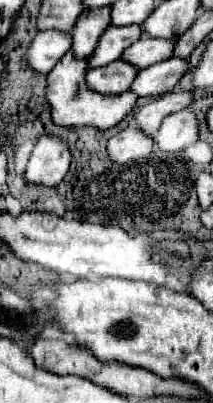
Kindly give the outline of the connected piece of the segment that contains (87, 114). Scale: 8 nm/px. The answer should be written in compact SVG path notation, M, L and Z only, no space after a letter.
M66 52L62 60L48 74L48 102L52 106L52 120L62 126L96 126L100 130L108 130L122 122L136 106L138 96L134 92L122 92L120 96L100 96L92 92L88 84L84 84L84 76L88 74L88 58L76 60L72 52Z

